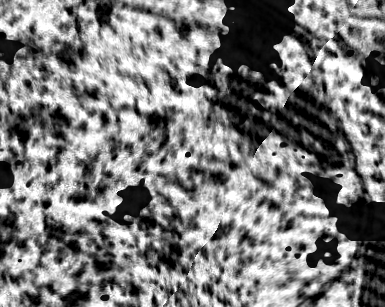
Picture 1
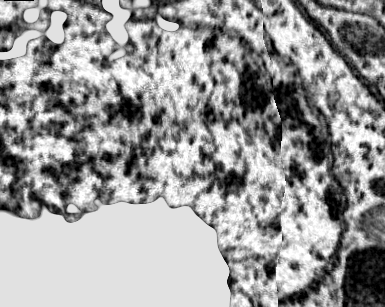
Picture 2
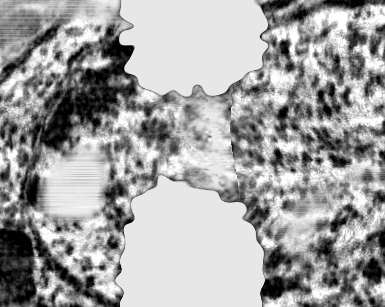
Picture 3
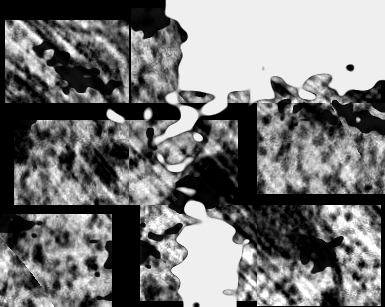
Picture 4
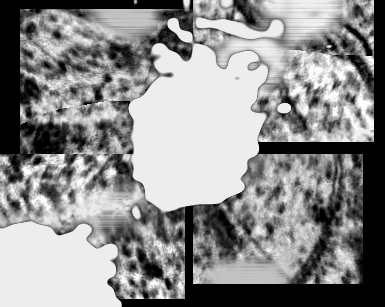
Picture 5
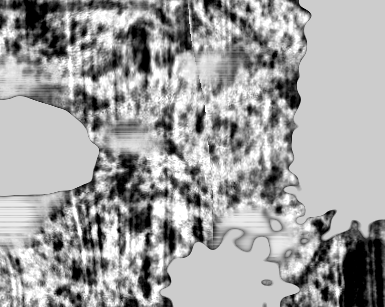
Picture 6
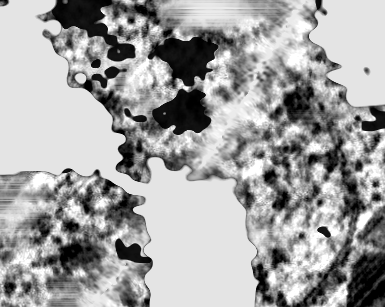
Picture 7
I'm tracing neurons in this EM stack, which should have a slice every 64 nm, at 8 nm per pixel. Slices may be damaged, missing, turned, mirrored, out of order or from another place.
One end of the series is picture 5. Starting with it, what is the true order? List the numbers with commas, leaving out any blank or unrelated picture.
5, 6, 7, 2, 3, 1, 4

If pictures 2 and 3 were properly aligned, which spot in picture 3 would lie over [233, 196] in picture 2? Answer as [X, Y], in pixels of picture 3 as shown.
[160, 151]

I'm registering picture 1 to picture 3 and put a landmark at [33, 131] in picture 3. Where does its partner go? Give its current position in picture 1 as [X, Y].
[353, 156]

